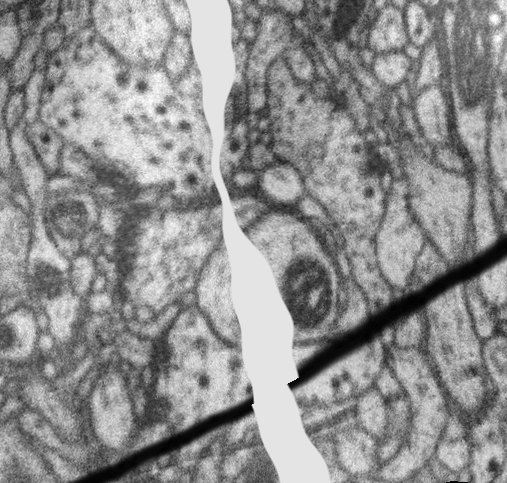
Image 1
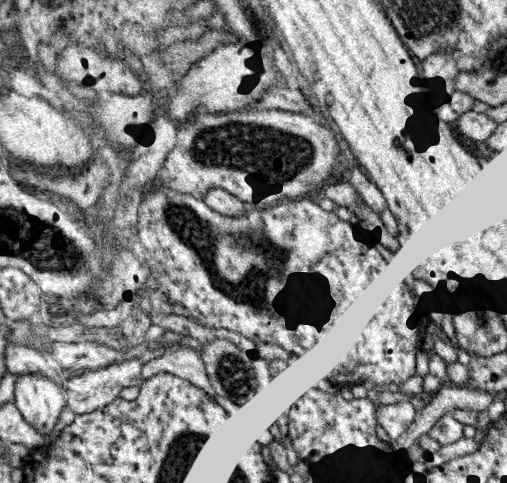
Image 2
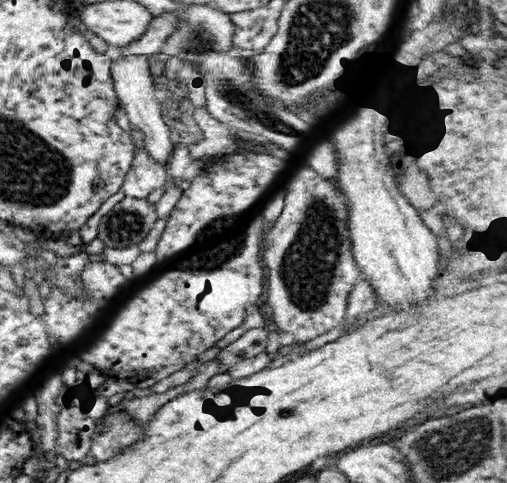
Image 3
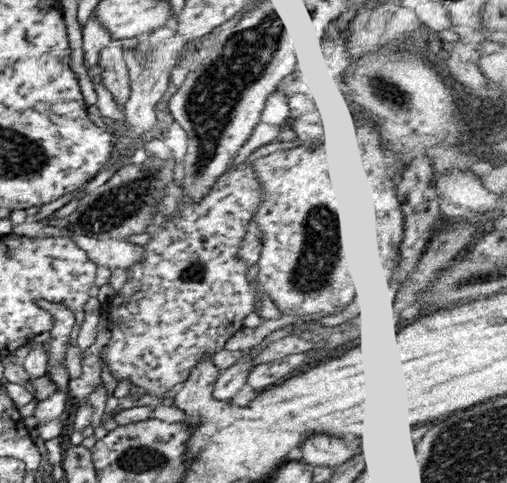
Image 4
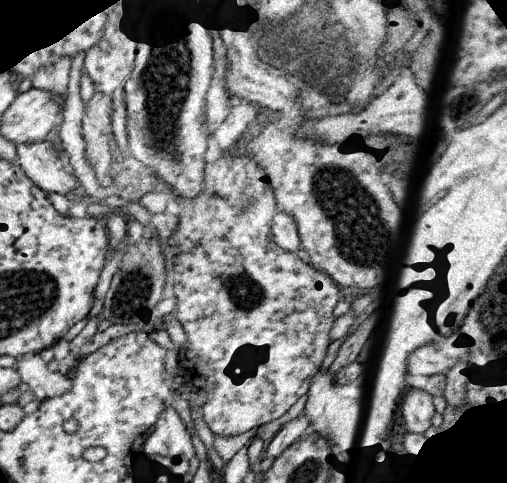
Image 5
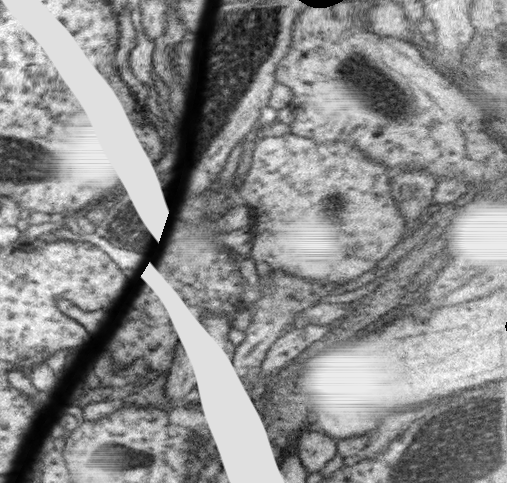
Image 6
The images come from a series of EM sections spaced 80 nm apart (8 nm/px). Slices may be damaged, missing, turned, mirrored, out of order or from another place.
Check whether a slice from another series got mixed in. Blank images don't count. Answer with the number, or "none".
1

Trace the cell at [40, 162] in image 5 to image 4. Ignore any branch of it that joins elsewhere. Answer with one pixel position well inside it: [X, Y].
[94, 36]

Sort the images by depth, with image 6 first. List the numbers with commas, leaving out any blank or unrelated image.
6, 4, 5, 2, 3

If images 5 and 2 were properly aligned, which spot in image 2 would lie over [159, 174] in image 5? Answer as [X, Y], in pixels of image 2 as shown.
[137, 294]

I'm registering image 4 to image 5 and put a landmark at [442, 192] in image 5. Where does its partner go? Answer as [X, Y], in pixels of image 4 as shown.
[470, 322]

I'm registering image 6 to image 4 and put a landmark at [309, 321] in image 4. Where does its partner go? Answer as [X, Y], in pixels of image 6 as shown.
[317, 298]

